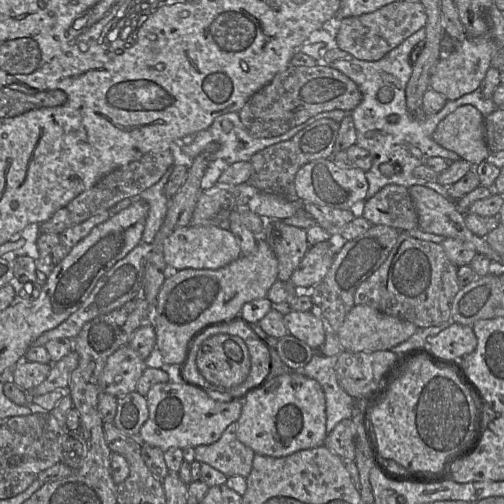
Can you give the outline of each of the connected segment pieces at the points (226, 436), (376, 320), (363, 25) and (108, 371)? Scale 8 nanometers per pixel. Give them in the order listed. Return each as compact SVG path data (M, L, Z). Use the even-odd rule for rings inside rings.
M236 422L230 424L216 442L195 448L195 460L205 463L227 477L247 478L256 453L237 439Z
M354 305L339 328L337 337L344 351L374 352L390 350L406 341L417 330L419 328L409 321L384 314L368 305Z
M395 1L371 13L340 19L335 40L338 48L354 58L378 61L406 38L425 27L426 23L427 14L420 1Z
M128 344L110 355L99 376L100 393L122 397L136 391L136 385L144 370L146 361Z

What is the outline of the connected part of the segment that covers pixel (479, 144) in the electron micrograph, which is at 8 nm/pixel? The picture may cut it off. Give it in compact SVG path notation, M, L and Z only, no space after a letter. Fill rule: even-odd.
M460 106L439 122L432 138L440 146L477 166L490 153L485 141L484 118L474 106Z

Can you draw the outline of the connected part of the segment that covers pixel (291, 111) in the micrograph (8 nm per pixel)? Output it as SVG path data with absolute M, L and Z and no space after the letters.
M326 63L315 66L289 66L256 92L238 112L246 131L253 138L280 136L311 117L332 110L350 113L362 101L354 81Z

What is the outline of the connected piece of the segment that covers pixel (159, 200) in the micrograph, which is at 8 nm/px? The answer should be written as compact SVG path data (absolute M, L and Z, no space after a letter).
M172 167L161 179L139 194L139 198L147 203L148 214L142 233L142 243L150 245L163 224L168 210L169 199L165 196L164 187L172 173Z

